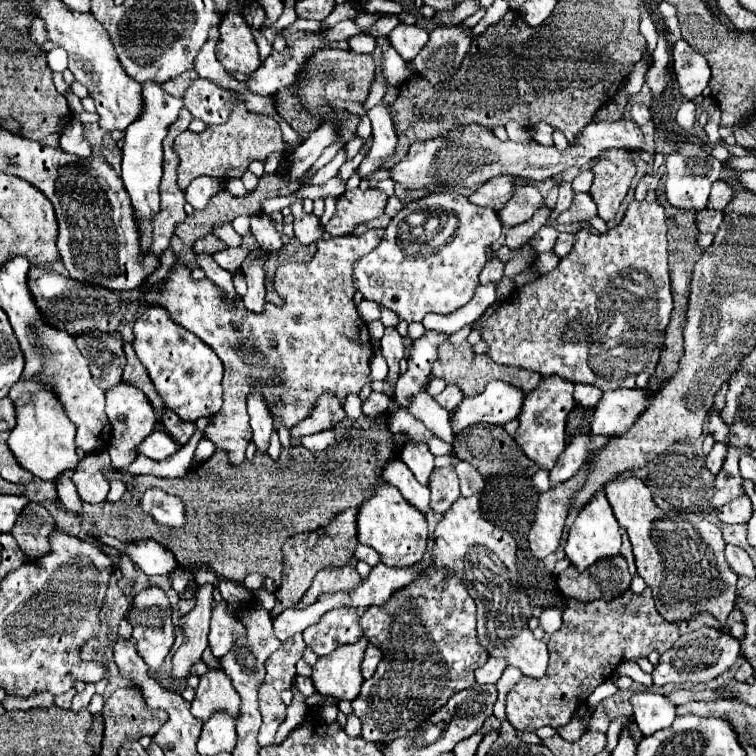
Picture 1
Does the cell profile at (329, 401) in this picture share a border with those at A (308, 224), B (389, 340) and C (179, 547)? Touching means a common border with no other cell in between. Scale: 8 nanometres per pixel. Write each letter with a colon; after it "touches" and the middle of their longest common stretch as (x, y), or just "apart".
A: apart
B: apart
C: touches (339, 421)

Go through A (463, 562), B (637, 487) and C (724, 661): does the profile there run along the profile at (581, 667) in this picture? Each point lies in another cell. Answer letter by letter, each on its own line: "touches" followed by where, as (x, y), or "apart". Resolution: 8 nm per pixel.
A: touches (546, 666)
B: touches (662, 615)
C: touches (672, 645)

